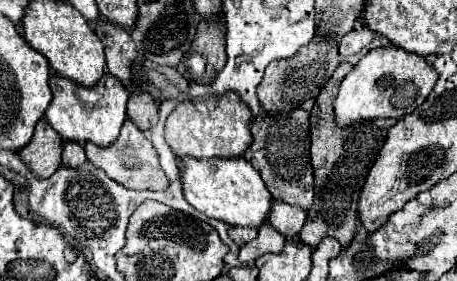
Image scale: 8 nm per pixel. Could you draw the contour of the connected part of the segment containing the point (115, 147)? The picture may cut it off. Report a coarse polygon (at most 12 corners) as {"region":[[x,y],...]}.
{"region":[[129,118],[91,164],[131,190],[165,190],[149,136]]}

